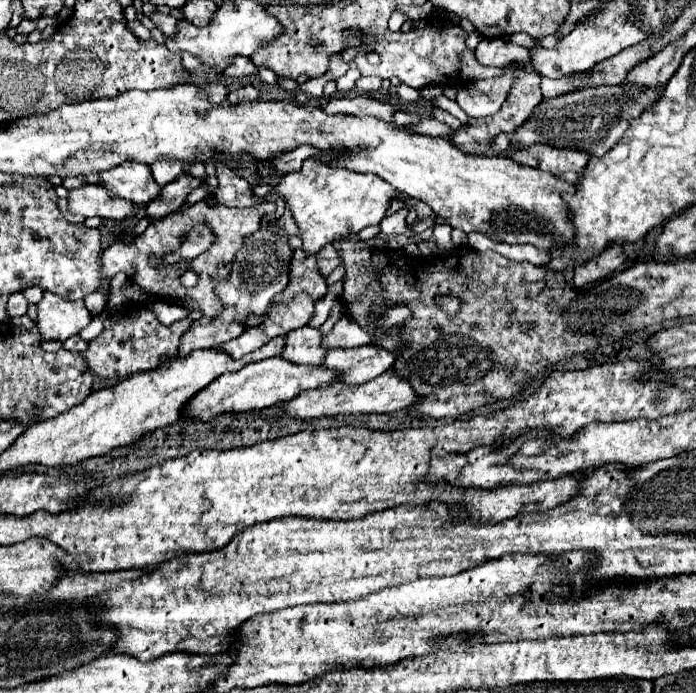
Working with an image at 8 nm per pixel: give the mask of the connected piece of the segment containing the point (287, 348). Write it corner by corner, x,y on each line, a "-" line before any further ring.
306,325
286,333
284,341
286,341
286,345
284,345
280,357
288,359
290,363
296,363
296,365
320,365
324,355
326,355
326,349
320,347
322,333
318,329
306,327

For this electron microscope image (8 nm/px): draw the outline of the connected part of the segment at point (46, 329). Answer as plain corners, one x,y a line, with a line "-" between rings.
44,293
38,303
36,325
42,339
46,341
66,341
78,335
92,321
92,313
84,307
84,301
66,301
60,295

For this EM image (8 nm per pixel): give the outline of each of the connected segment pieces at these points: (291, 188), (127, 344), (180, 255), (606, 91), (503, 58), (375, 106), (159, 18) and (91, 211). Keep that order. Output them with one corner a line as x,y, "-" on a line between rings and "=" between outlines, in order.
326,153
322,157
316,155
314,159
306,159
300,171
282,175
274,185
274,193
284,197
286,207
300,229
298,237
302,239
302,251
306,255
318,253
336,237
356,235
368,225
378,225
390,205
390,199
396,197
396,189
376,175
328,167
332,157
332,153
=
134,311
134,313
138,315
132,317
122,313
122,317
110,317
104,323
102,335
89,342
84,358
88,361
88,367
94,375
106,379
126,379
134,373
154,369
162,355
170,355
170,357
176,355
180,335
192,325
192,319
180,319
166,327
150,311
=
198,225
194,227
188,237
184,239
182,247
176,253
166,255
164,263
174,263
174,261
190,261
194,257
198,257
202,251
206,251
212,245
214,235
210,233
210,229
206,225
=
600,85
574,91
574,95
560,95
554,99
544,99
528,117
528,121
518,127
510,143
516,149
526,149
534,143
546,143
552,147
566,147
586,151
590,155
604,155
626,131
628,119
638,117
654,99
662,87
654,91
634,91
634,87
622,85
=
482,39
474,51
480,65
490,67
506,67
512,61
528,63
530,49
520,47
516,43
504,43
502,39
=
370,97
332,99
330,103
324,105
324,111
326,113
348,113
348,115
358,115
358,117
372,115
372,117
386,119
386,121
392,121
392,117
396,113
394,105
378,101
378,99
370,99
=
156,13
150,17
154,21
154,25
166,35
166,37
172,37
174,35
174,29
178,27
178,19
174,15
162,15
162,13
=
82,185
78,189
72,189
68,195
68,203
72,213
80,213
84,217
98,215
102,219
124,221
134,213
134,203
110,197
104,185

